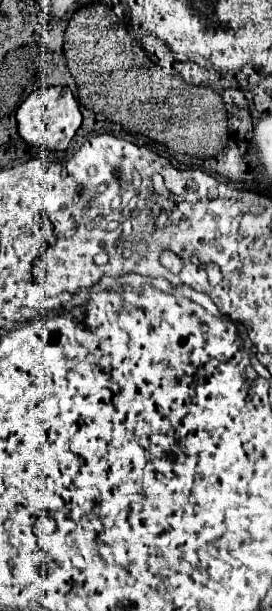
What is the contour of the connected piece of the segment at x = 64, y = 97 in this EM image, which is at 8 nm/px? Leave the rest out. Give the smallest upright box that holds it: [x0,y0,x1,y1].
[16,86,82,150]

